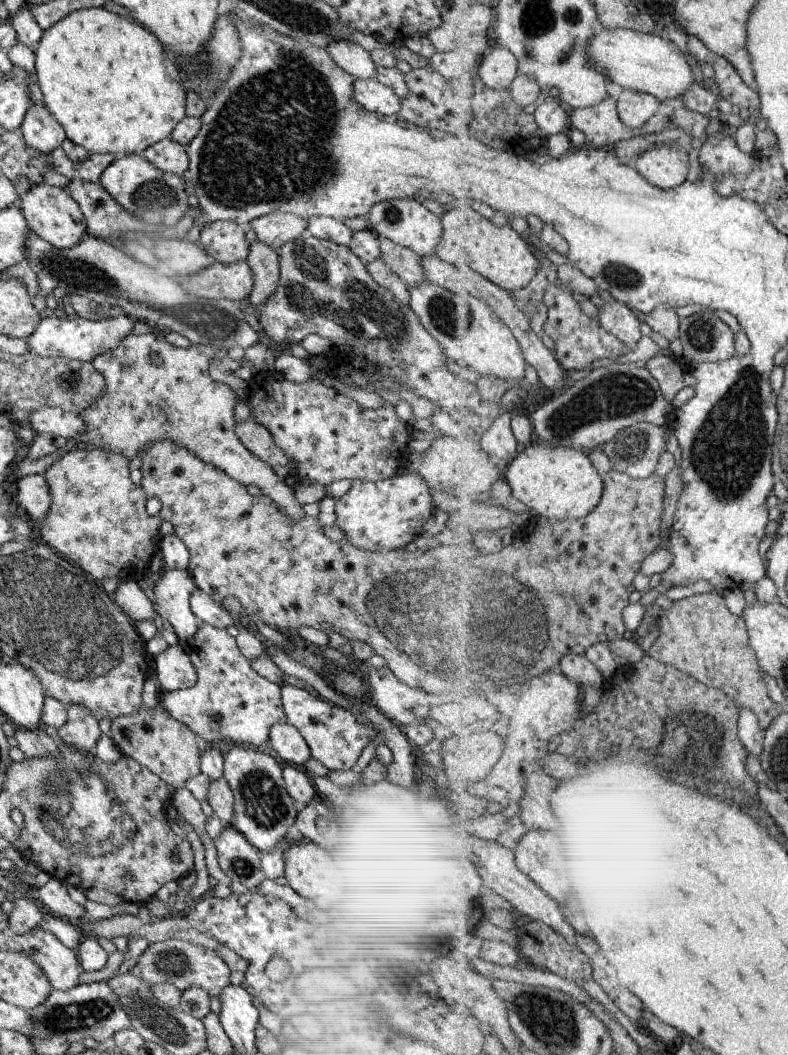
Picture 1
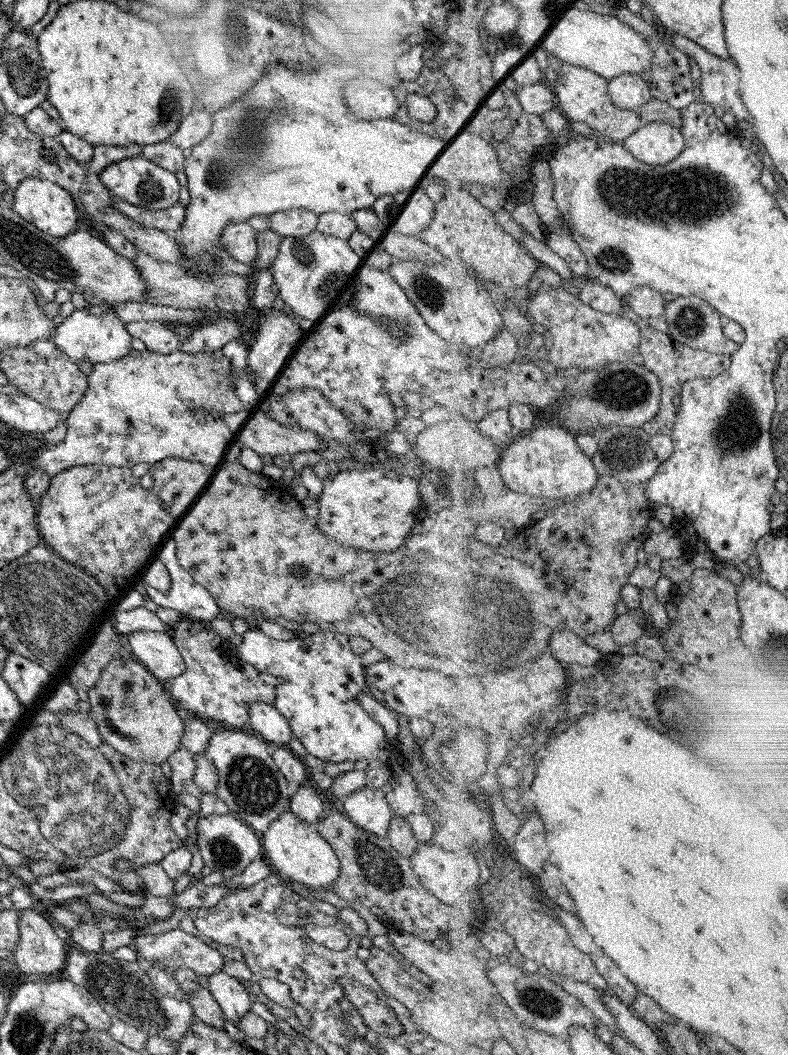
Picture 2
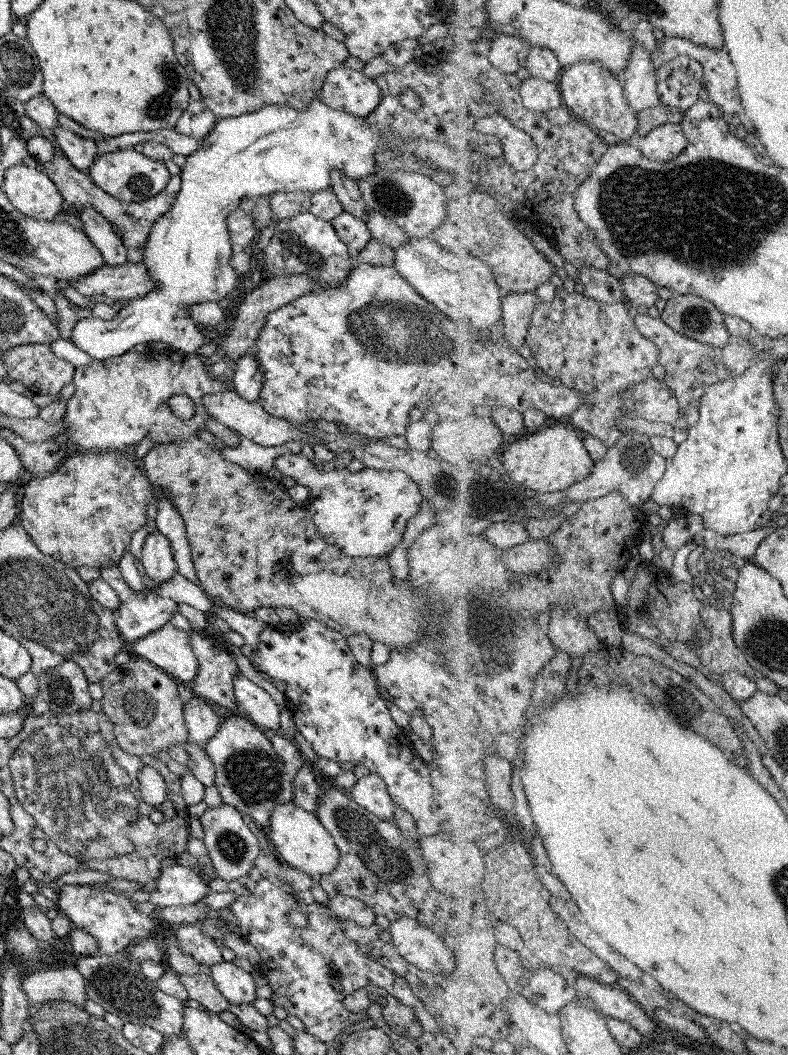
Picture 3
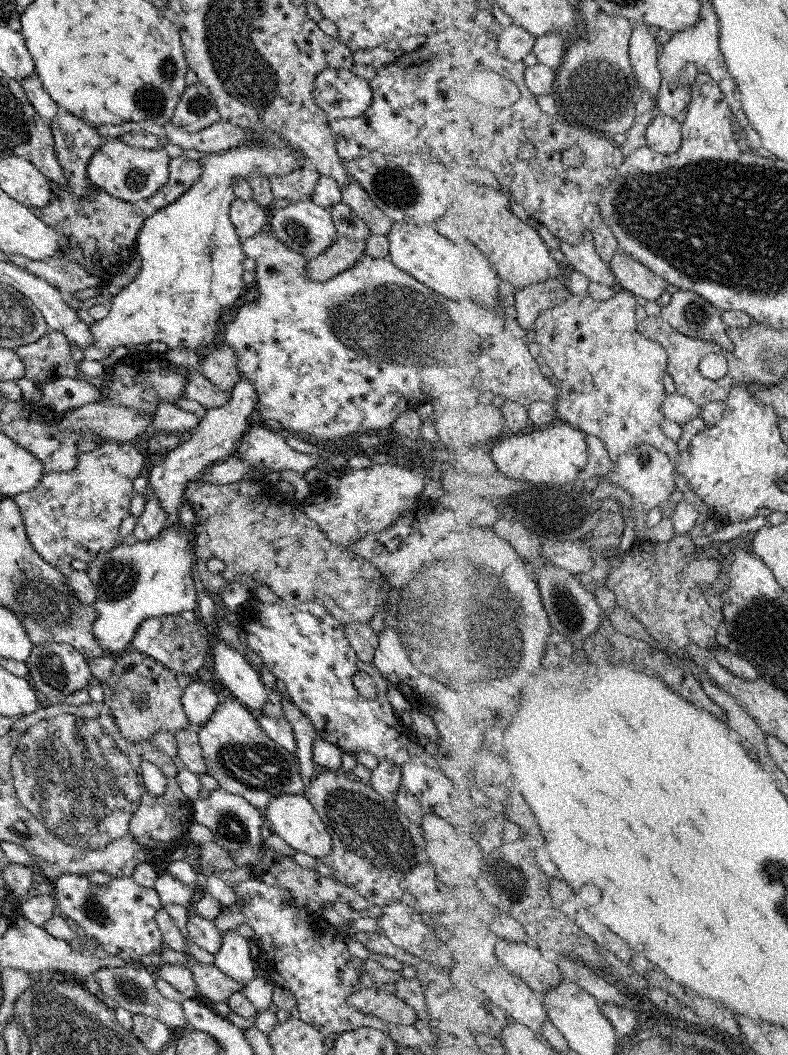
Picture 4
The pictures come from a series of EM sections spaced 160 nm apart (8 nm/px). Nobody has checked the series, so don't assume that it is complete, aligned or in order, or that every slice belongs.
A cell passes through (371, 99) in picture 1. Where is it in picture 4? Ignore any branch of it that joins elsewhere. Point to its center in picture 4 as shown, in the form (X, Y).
(341, 94)

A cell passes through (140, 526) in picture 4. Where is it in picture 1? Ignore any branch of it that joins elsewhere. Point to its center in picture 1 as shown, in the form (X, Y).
(172, 591)

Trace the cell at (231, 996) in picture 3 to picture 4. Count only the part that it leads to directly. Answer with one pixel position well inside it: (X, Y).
(233, 958)

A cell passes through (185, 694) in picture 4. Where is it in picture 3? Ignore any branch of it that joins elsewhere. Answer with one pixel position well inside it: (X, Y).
(202, 723)

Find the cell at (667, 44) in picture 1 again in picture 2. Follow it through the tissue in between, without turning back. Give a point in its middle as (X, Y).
(604, 43)

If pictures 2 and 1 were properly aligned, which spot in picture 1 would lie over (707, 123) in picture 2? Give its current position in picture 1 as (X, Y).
(715, 130)

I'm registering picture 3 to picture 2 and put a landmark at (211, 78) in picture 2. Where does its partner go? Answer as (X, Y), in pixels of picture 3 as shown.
(207, 75)

